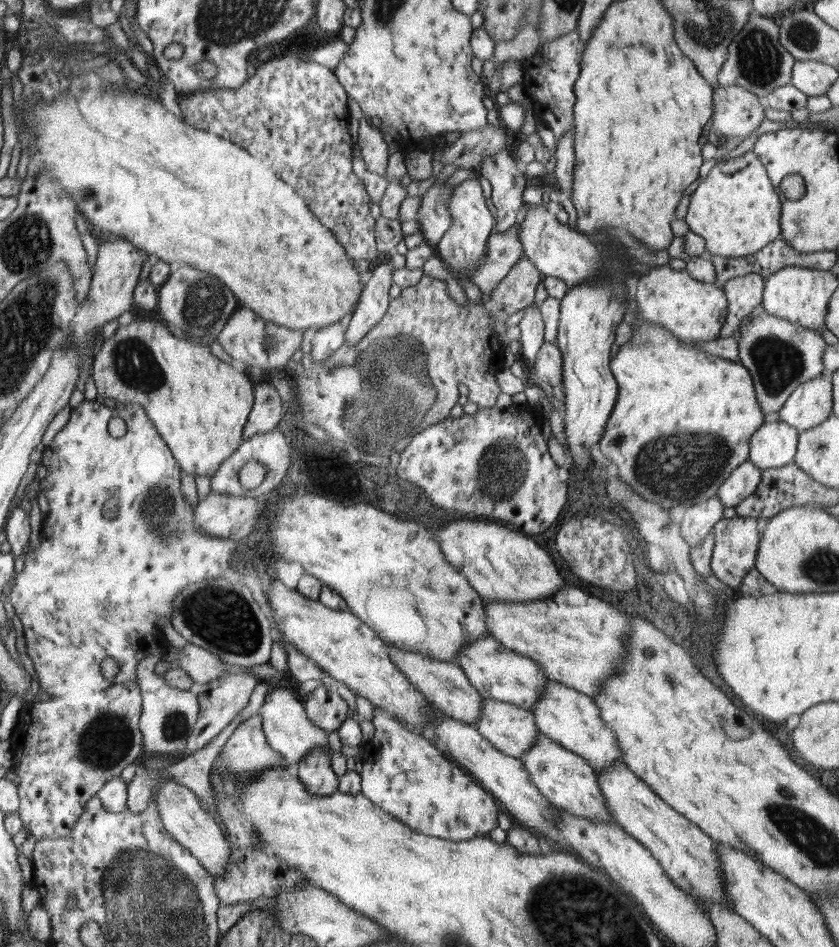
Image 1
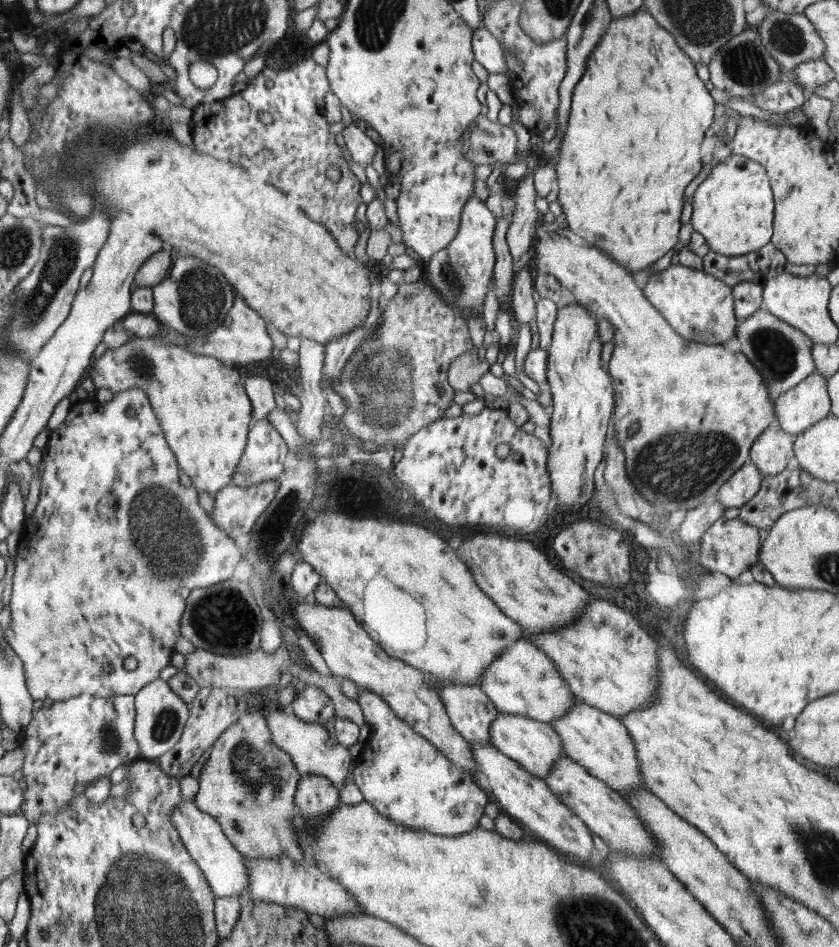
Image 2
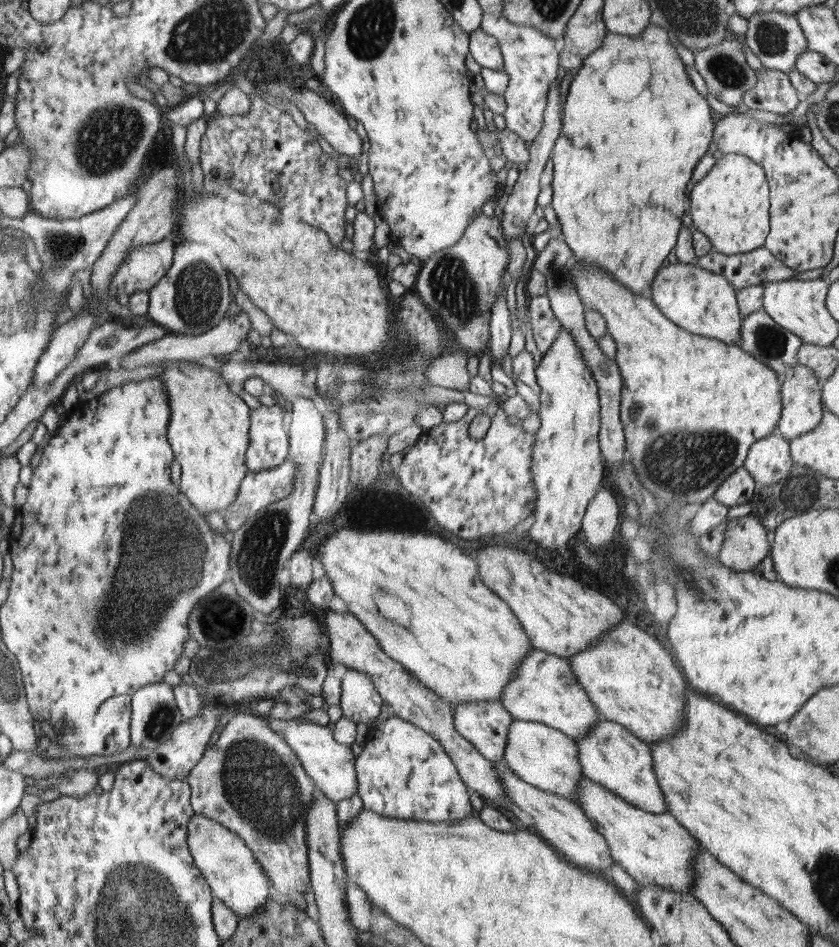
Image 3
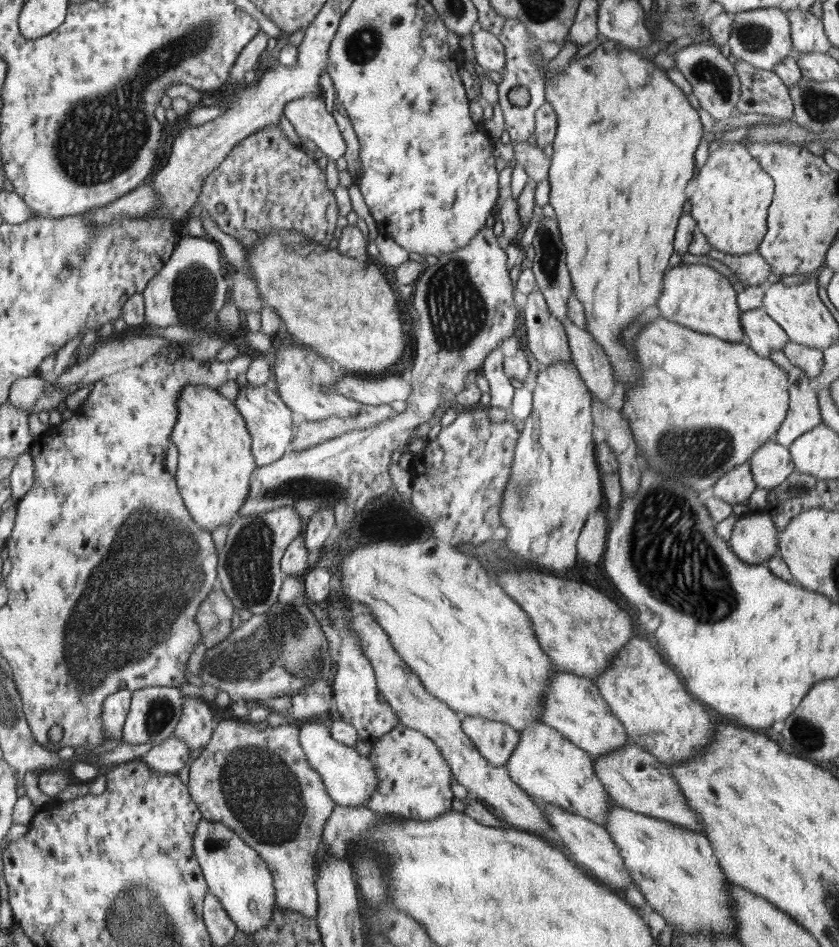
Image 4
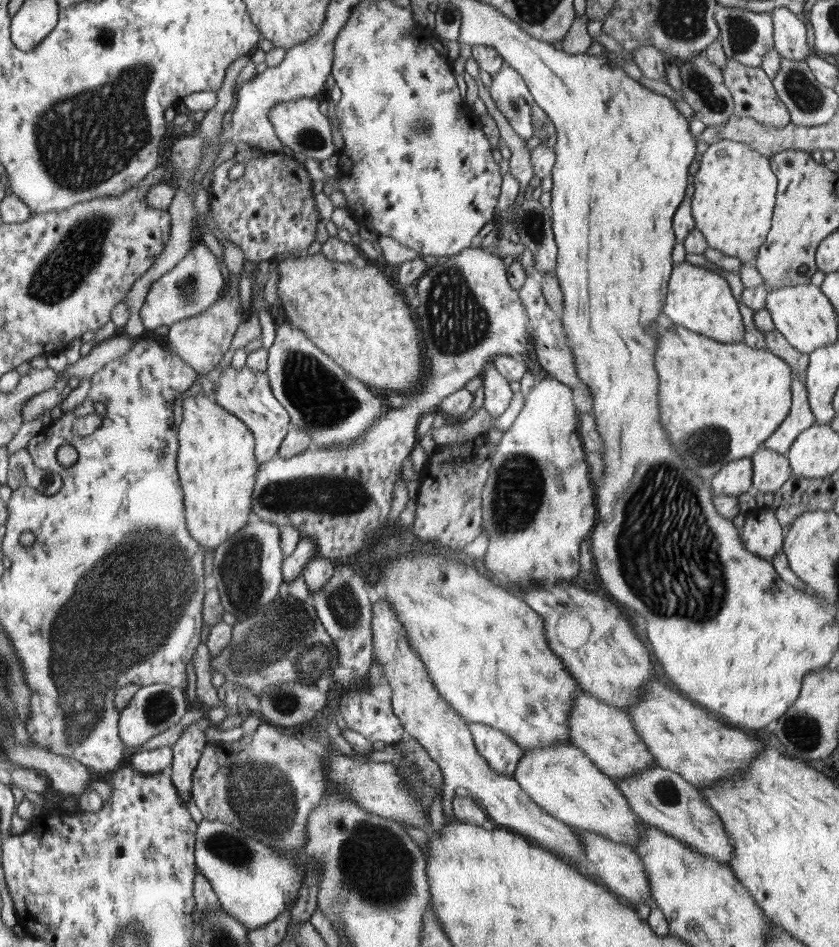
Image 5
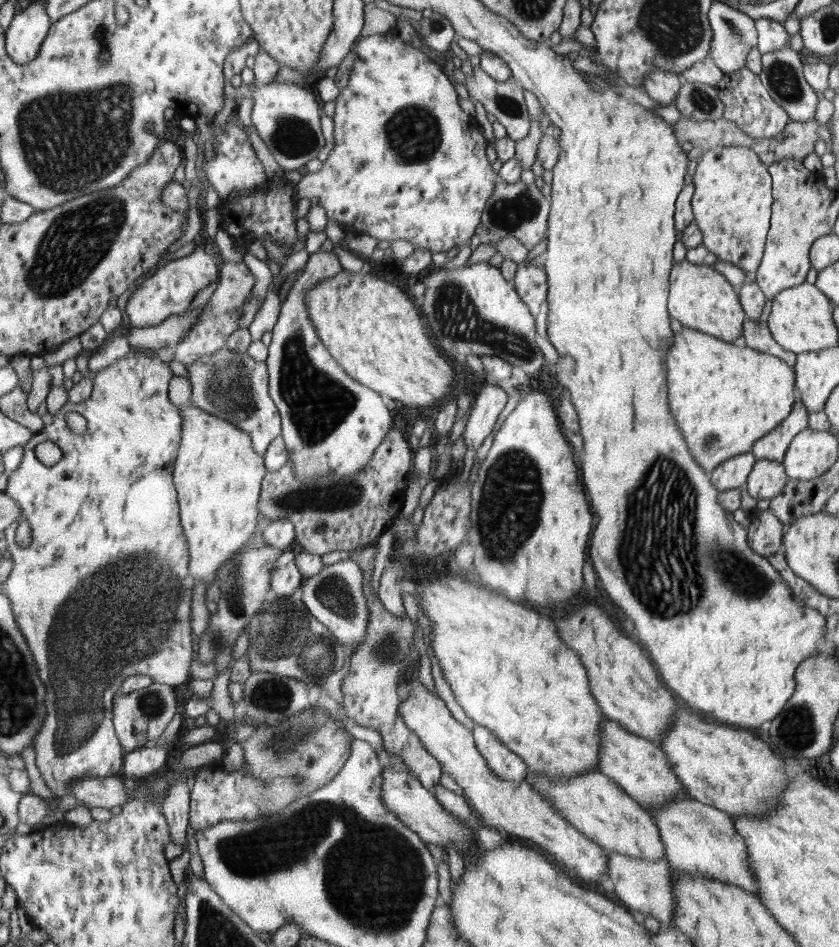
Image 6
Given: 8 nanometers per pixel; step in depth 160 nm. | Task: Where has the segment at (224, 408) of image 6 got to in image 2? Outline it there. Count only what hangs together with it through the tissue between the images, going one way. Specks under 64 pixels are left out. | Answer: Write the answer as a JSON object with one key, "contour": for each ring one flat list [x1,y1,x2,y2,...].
{"contour":[[266,418,251,425,245,449,230,484,260,484,275,480,282,474,289,448,278,432]]}

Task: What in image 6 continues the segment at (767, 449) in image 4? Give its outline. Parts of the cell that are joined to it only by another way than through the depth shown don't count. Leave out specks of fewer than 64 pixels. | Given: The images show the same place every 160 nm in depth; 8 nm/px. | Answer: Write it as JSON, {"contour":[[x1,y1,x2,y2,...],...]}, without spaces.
{"contour":[[768,459,757,460,747,478,746,488,757,502,774,499,788,482,785,466]]}

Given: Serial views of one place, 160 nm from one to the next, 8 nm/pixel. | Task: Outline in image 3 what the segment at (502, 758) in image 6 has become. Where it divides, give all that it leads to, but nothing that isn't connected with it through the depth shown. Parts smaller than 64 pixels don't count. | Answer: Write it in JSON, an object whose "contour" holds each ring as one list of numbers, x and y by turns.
{"contour":[[468,702,452,707,460,736,492,763,502,760,514,719,501,702]]}

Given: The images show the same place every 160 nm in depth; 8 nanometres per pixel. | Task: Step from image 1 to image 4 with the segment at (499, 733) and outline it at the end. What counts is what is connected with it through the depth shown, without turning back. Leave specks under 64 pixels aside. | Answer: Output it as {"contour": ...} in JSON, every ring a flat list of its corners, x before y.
{"contour":[[542,723,532,724,519,732,518,746,504,768,508,770,510,779,536,802,549,802,605,828,612,800,594,773,594,760,585,750,559,734,558,730]]}

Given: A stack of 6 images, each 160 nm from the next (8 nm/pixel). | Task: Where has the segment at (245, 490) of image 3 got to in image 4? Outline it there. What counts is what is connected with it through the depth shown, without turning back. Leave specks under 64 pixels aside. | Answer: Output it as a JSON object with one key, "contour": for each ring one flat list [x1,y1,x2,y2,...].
{"contour":[[486,226,460,250,442,254,434,266,426,267,414,284,414,308,418,311,417,353,412,370,412,392,406,410,396,413,370,428,357,428,338,438,318,443,301,451,288,450,276,462,257,466,250,477,250,488,246,502,242,504,239,515,250,516,264,514,278,508,296,508,306,525,309,518,320,508,332,508,335,514,335,525,344,532,352,518,390,489,392,477,388,473,390,457,395,450,407,450,412,436,420,424,430,421,434,411,444,403,454,400,455,396,468,382,468,372,480,371,488,354,498,346,502,339,516,331,516,319,519,312,514,306,514,288,507,266,507,255,501,248,498,236,493,228]]}

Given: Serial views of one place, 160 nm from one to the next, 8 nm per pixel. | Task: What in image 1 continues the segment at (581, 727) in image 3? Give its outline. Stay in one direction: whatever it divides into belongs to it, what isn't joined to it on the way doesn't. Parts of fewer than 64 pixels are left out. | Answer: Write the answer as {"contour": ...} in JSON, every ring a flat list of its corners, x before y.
{"contour":[[489,634,482,635,460,648,457,652,457,664,482,698,508,702,528,712,532,712,532,707,538,702,548,680,537,662,518,652,508,650]]}

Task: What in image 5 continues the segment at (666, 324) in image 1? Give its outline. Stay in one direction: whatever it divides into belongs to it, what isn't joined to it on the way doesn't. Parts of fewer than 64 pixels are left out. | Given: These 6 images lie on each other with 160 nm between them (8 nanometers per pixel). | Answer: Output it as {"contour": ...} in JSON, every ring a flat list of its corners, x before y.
{"contour":[[687,261,675,265,669,278,668,294,663,312,679,327,723,343,742,343,744,324,738,302,726,278,714,271,694,266]]}

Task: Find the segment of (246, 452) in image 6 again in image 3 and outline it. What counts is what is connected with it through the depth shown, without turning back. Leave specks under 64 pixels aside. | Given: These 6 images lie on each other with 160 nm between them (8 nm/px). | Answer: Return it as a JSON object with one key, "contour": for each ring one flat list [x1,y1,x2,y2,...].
{"contour":[[173,362,164,363,168,368,158,377,165,383,170,420,167,441,182,470,179,489,187,496,188,502,204,515,210,512,224,512,237,498,237,492,249,469,245,466,249,445,251,409,239,395,232,393,230,385,223,379,218,362]]}

